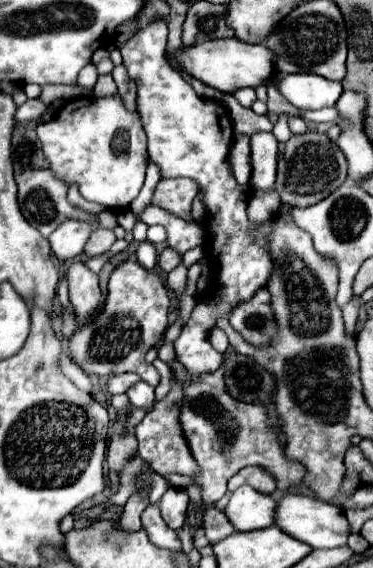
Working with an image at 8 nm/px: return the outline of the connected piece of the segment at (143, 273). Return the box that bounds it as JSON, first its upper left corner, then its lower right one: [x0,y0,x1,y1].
[69,260,169,386]

